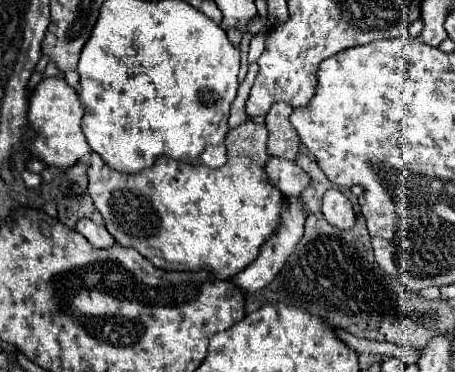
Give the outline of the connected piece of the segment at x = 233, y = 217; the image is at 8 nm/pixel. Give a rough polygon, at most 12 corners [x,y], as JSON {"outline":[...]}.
{"outline":[[268,128],[222,168],[96,152],[88,192],[120,246],[228,280],[280,228]]}

